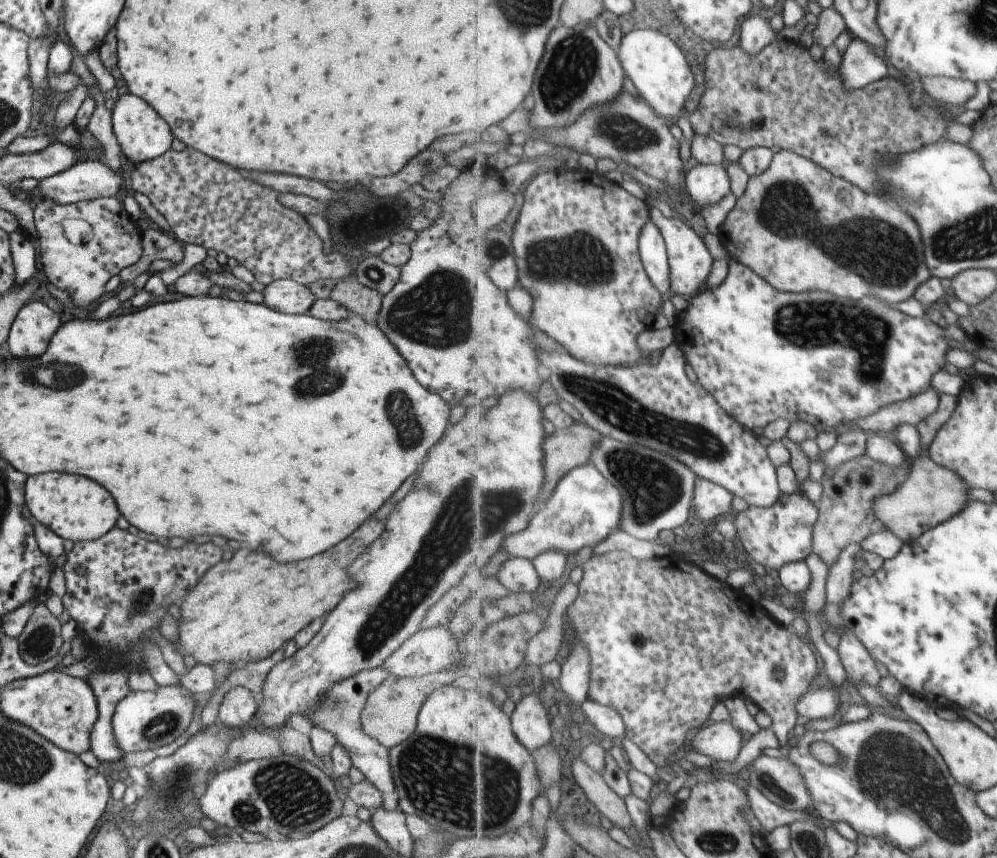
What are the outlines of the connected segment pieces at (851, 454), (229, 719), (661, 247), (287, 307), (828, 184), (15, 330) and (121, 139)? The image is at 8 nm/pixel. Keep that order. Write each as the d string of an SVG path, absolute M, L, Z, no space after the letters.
M861 428L848 429L837 436L837 446L833 450L823 452L820 450L818 463L810 463L808 468L808 480L822 482L823 472L826 468L832 471L845 461L858 457L865 452L868 434Z
M235 687L222 696L218 718L227 727L244 727L256 709L254 696L245 687Z
M652 221L640 232L640 255L648 271L649 278L663 293L671 290L668 250L664 236L659 227Z
M291 279L271 281L261 293L262 303L266 307L290 315L307 313L315 300L306 286Z
M792 150L777 151L771 166L763 174L750 178L745 194L737 199L737 204L730 210L725 222L721 224L719 238L733 259L737 259L764 279L768 279L773 286L777 287L777 290L788 293L806 293L813 290L831 292L833 290L835 294L845 296L845 298L873 296L873 298L879 298L879 300L894 306L903 300L909 300L911 296L914 296L916 290L932 277L932 271L929 270L926 263L922 230L918 222L914 221L914 218L907 211L883 200L883 198L879 198L877 195L865 192L852 182L833 174L828 168Z
M32 300L17 311L4 342L13 358L42 356L50 336L59 327L57 313L41 302Z
M129 92L122 94L114 102L113 109L110 111L110 119L114 137L118 142L121 160L123 160L122 173L124 173L123 170L129 170L141 161L151 160L170 148L173 136L164 118L149 104L145 104L141 98L137 98Z

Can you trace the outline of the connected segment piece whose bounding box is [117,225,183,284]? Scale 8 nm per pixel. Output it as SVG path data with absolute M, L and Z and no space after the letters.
M150 225L147 229L140 231L139 239L141 239L141 256L136 263L122 268L117 273L119 283L132 283L154 260L180 262L183 258L183 245L176 242L171 232Z

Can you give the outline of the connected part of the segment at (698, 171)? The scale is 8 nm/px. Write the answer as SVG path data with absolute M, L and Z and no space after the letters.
M698 163L687 172L686 191L690 198L702 208L717 205L732 192L727 163L723 165Z

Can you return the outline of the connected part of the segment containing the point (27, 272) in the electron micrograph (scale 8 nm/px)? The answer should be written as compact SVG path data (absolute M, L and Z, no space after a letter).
M19 231L9 235L9 244L14 268L12 286L30 282L38 267L37 250Z

